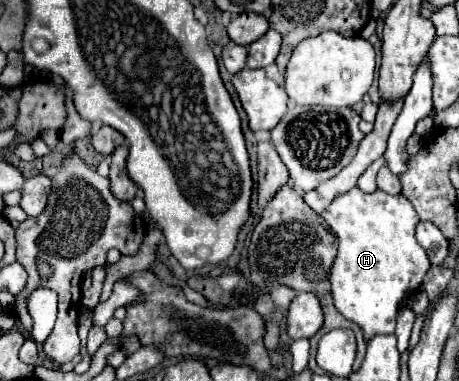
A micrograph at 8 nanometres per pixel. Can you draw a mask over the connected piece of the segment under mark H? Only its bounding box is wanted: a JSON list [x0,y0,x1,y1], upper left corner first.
[320,188,430,340]

